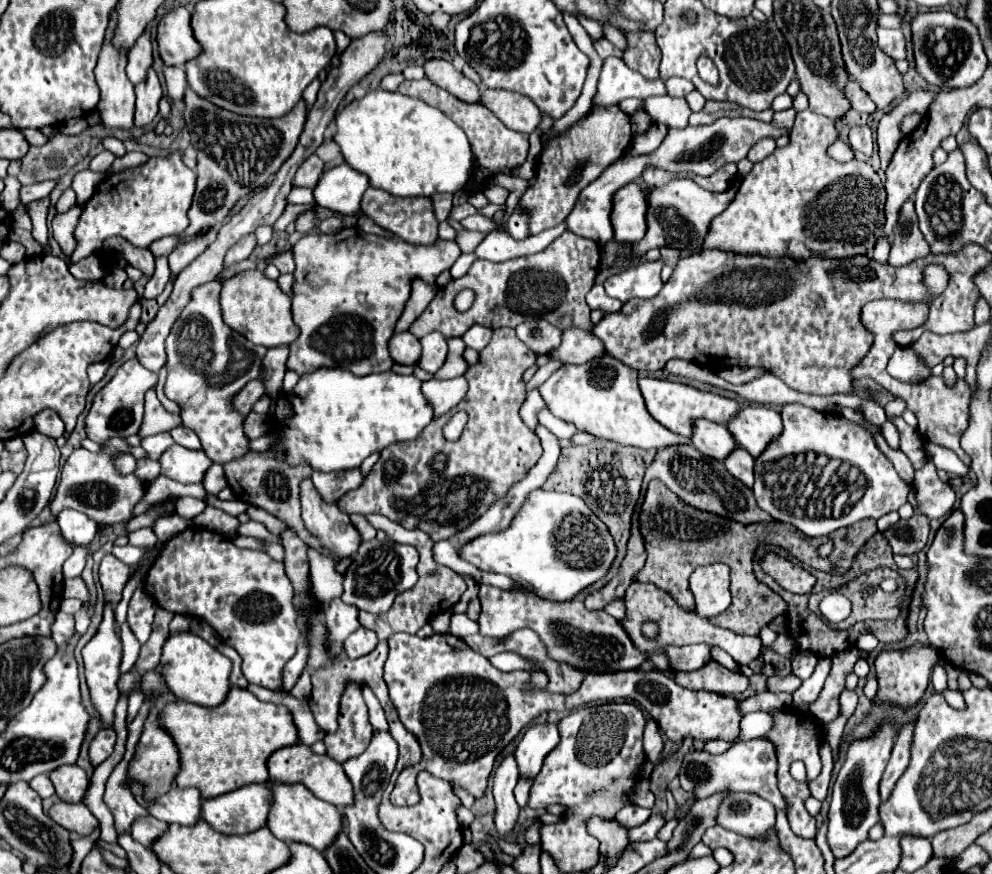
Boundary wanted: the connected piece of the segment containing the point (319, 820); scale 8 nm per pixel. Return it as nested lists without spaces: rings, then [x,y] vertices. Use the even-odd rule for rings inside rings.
[[[268,780],[266,786],[272,790],[274,796],[274,804],[266,826],[276,838],[284,842],[304,842],[320,852],[324,852],[324,848],[332,840],[336,840],[342,828],[342,814],[336,806],[316,798],[312,792],[308,792],[308,788],[304,788],[304,784],[282,784]]]

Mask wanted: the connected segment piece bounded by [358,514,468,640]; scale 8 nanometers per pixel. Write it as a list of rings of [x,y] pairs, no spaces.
[[[368,514],[366,520],[368,520],[376,530],[384,530],[384,532],[386,532],[388,536],[392,536],[396,542],[400,542],[400,544],[412,544],[412,546],[418,550],[420,562],[418,562],[418,566],[416,566],[416,570],[418,570],[418,574],[420,574],[420,580],[416,582],[416,588],[398,594],[396,600],[394,600],[392,610],[388,610],[386,614],[372,616],[372,614],[368,614],[368,612],[360,612],[360,614],[358,614],[358,620],[360,620],[360,624],[362,624],[364,628],[376,632],[378,640],[388,640],[388,638],[390,638],[392,634],[396,634],[396,632],[416,634],[416,632],[418,632],[430,618],[434,618],[440,610],[442,610],[442,612],[450,610],[450,608],[460,600],[460,596],[464,594],[464,590],[466,590],[468,586],[466,586],[466,582],[464,582],[456,572],[452,572],[450,568],[444,568],[444,566],[440,566],[440,564],[436,564],[436,562],[432,560],[432,544],[434,544],[434,542],[432,542],[422,530],[418,530],[418,528],[406,530],[404,526],[400,526],[400,524],[396,524],[396,522],[390,522],[386,516],[380,516],[380,514]]]

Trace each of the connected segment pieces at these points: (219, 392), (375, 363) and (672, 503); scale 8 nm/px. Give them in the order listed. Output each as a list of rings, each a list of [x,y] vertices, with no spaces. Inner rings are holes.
[[[208,282],[196,288],[196,292],[192,292],[190,304],[172,324],[172,330],[166,338],[168,376],[164,394],[180,406],[184,426],[198,434],[206,456],[212,462],[226,464],[234,456],[244,456],[244,452],[248,452],[248,438],[242,430],[244,416],[240,416],[230,406],[230,398],[248,380],[262,376],[262,358],[266,354],[266,348],[250,344],[244,336],[224,324],[218,306],[218,294],[218,282]],[[200,390],[206,394],[204,404],[188,404],[190,398]]]
[[[342,228],[336,234],[308,234],[300,238],[292,250],[296,260],[292,316],[300,328],[300,336],[290,344],[288,368],[298,374],[324,366],[342,368],[356,376],[390,370],[394,362],[388,354],[388,340],[394,334],[394,324],[400,318],[406,300],[410,298],[412,280],[420,278],[424,282],[434,282],[438,274],[450,270],[460,256],[458,244],[450,240],[440,240],[440,244],[424,248],[400,238],[358,234],[358,228]]]
[[[652,480],[648,484],[642,510],[640,510],[640,532],[644,538],[646,548],[646,564],[638,572],[638,582],[652,582],[666,590],[680,606],[694,608],[694,598],[688,588],[688,578],[694,572],[696,566],[712,564],[712,562],[726,562],[732,570],[732,604],[730,608],[714,616],[712,624],[720,628],[732,630],[736,634],[758,634],[760,626],[770,624],[770,620],[778,614],[786,614],[786,602],[780,594],[774,594],[766,584],[758,582],[752,572],[752,556],[758,542],[772,542],[776,546],[786,548],[792,556],[796,556],[800,562],[810,564],[816,570],[848,570],[852,564],[852,558],[856,556],[858,548],[868,540],[868,536],[876,534],[876,520],[866,518],[856,522],[854,526],[848,526],[844,530],[836,530],[826,540],[834,542],[832,554],[822,560],[816,556],[816,546],[822,542],[822,538],[808,538],[800,530],[792,528],[792,524],[784,524],[778,520],[772,522],[756,522],[756,524],[740,524],[736,520],[704,512],[698,508],[692,508],[690,504],[682,502],[672,490],[668,490],[660,480]]]

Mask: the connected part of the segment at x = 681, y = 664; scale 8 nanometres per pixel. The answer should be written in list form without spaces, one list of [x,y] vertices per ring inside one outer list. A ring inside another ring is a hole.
[[[692,644],[682,648],[668,648],[670,668],[672,670],[696,670],[710,661],[710,647],[708,644]]]

